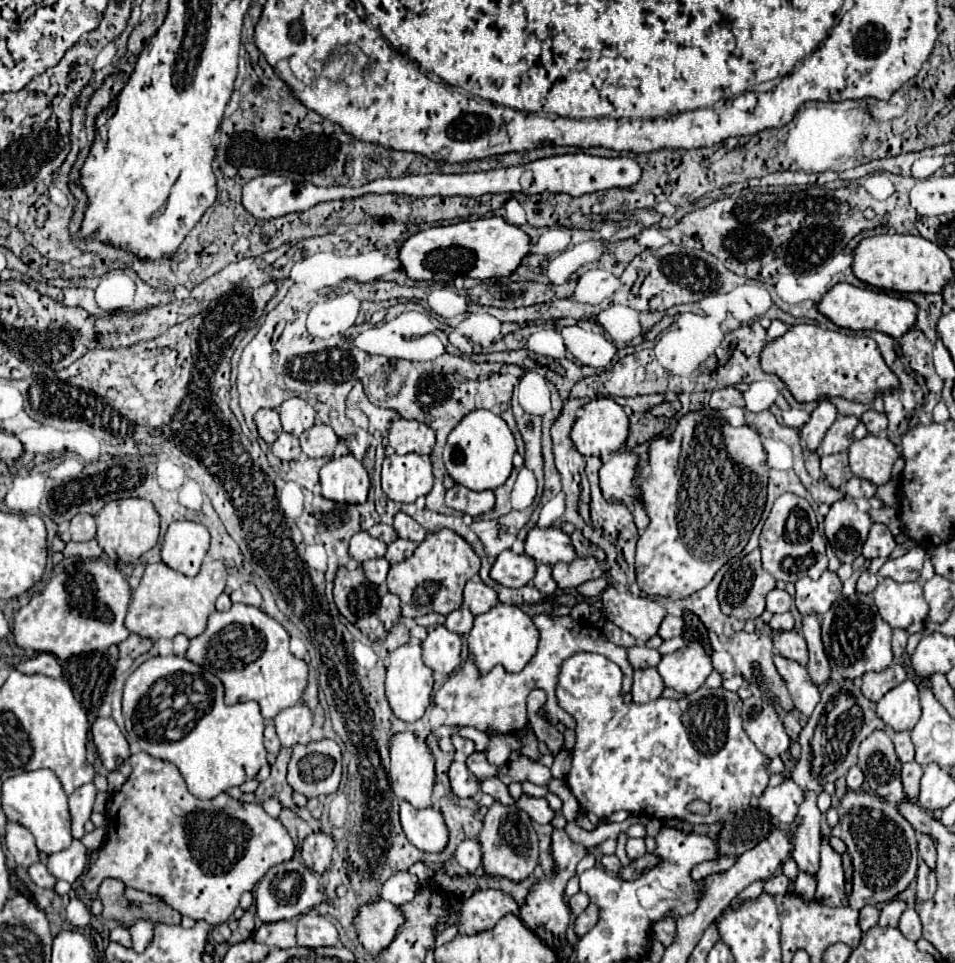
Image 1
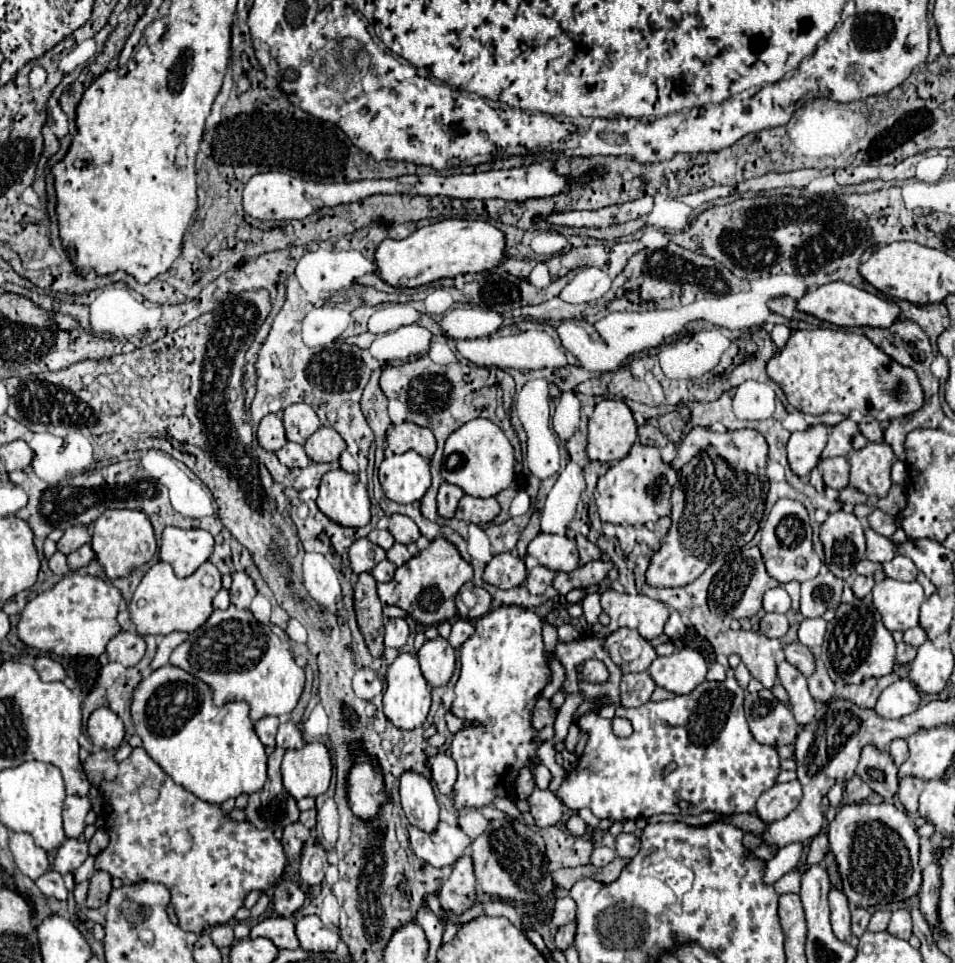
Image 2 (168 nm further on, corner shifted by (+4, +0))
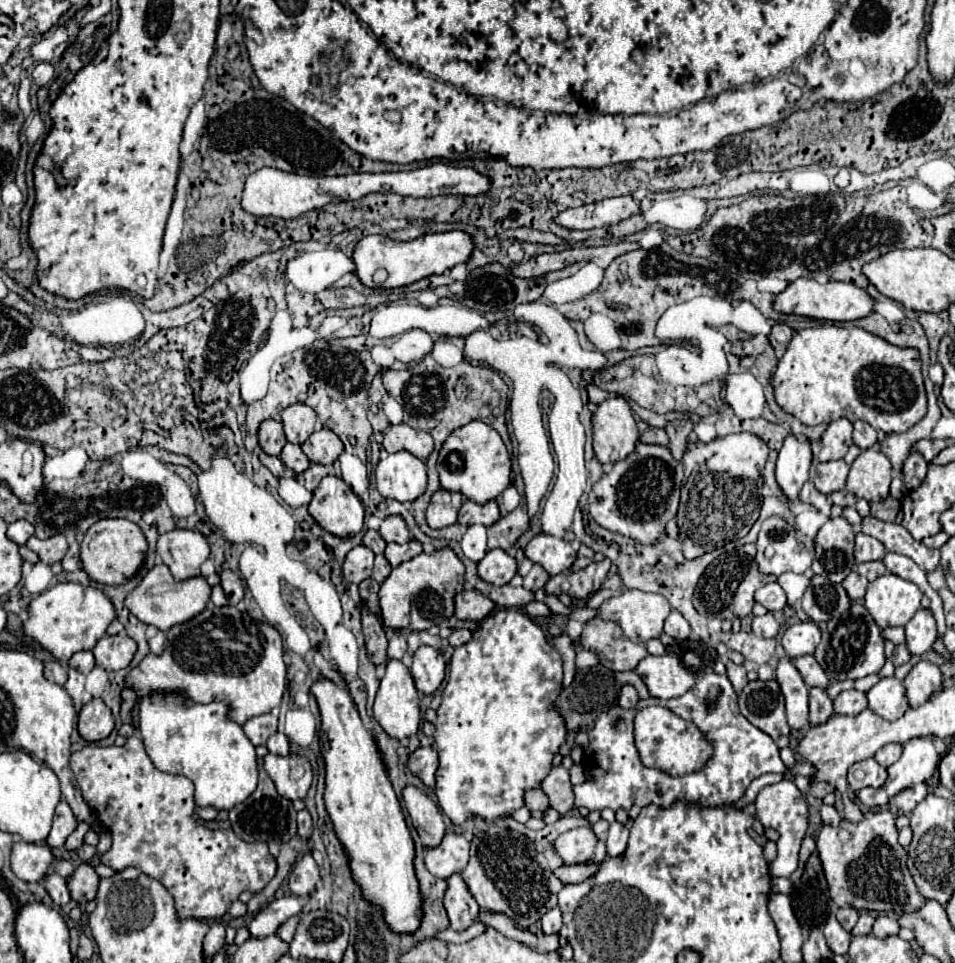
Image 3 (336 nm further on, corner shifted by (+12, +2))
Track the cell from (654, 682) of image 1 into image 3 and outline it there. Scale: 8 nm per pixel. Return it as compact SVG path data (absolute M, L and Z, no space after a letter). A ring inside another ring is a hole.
M624 685L620 691L620 697L618 697L618 705L622 709L632 709L636 703L638 703L638 693L636 693L634 685Z

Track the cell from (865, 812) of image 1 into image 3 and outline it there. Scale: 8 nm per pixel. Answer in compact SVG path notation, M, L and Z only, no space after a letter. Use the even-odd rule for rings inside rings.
M890 809L866 811L864 819L858 823L842 817L838 825L824 825L816 839L816 847L830 897L838 907L874 911L874 905L890 903L892 911L910 913L922 905L924 897L918 893L918 887L908 871L908 853L898 843L896 815Z

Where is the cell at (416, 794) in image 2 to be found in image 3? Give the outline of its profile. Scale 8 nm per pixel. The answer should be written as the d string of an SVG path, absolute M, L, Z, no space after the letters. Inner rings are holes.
M406 785L402 791L404 805L410 813L412 825L420 835L420 841L426 847L436 847L446 833L446 825L442 821L442 813L436 803L418 787Z

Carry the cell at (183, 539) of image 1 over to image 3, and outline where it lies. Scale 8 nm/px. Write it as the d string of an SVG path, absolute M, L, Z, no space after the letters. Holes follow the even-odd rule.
M174 529L158 537L156 553L168 565L176 581L200 575L200 565L208 559L208 541L200 531Z

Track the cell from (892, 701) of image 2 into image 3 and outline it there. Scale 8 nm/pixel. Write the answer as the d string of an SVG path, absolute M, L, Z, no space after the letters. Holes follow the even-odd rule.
M896 677L880 679L866 695L868 707L886 721L896 721L910 707L904 683Z

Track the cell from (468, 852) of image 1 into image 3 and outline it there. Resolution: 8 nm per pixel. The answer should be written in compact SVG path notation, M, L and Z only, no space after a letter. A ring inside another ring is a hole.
M460 873L448 877L444 907L450 919L450 927L454 931L462 931L470 927L474 923L474 917L478 915L478 903L474 901L474 897L470 897L470 891L466 889L466 883L462 881Z

